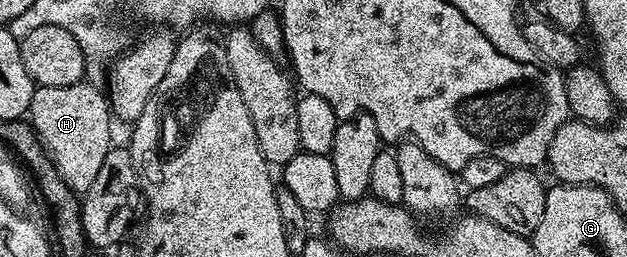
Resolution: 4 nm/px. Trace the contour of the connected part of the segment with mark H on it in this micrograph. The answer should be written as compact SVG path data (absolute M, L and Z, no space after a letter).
M83 80L64 88L38 86L32 96L28 111L28 121L40 136L44 148L54 161L55 168L68 184L68 188L72 188L74 193L79 196L86 194L88 188L92 188L96 175L100 172L101 166L104 165L104 156L108 156L112 145L112 139L110 139L112 111L107 95L103 91L101 94L96 87L89 86L88 83L89 81Z

